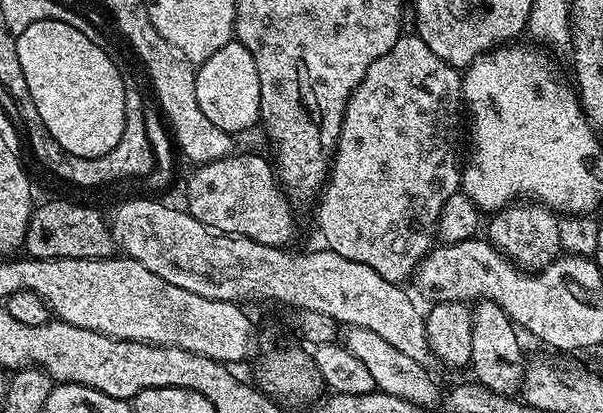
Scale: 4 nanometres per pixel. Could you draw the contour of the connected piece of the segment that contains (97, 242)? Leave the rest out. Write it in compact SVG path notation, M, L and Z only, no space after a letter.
M51 199L32 210L25 251L32 259L109 259L116 254L117 244L101 212L67 199Z

